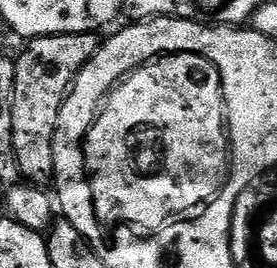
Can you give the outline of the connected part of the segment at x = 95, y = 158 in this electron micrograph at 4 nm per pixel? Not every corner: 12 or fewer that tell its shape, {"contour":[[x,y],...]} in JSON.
{"contour":[[161,55],[84,137],[96,219],[159,231],[230,159],[224,84]]}

